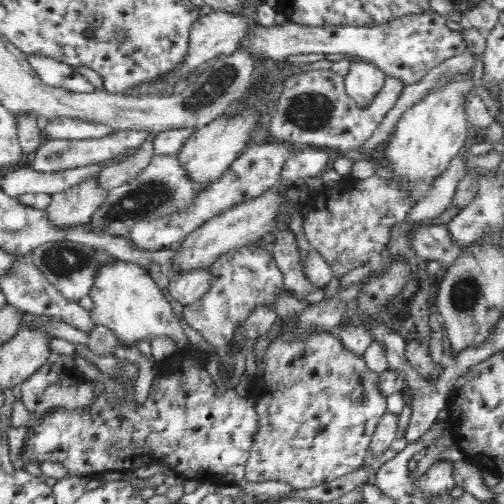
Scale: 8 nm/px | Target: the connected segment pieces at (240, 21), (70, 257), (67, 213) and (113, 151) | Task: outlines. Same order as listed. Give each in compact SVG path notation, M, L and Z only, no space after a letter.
M212 10L210 14L204 14L194 24L190 30L190 53L186 61L176 72L170 72L170 76L166 76L166 80L158 80L156 84L142 84L136 90L128 90L126 95L143 95L146 93L160 93L166 95L174 94L176 84L186 78L190 72L194 72L202 63L206 63L210 59L214 59L219 55L233 54L245 40L248 33L248 18L244 12L223 12L222 10Z
M68 239L45 242L34 248L33 264L53 284L64 297L78 303L83 297L90 294L94 286L94 278L98 276L100 268L110 264L117 264L119 259L109 254L104 248L96 248L89 244L70 241Z
M96 178L82 182L70 190L51 195L45 208L47 221L58 230L70 230L85 224L107 195Z
M118 131L104 138L88 138L84 140L76 139L50 139L32 154L29 161L26 162L30 168L36 172L58 172L67 168L86 166L87 164L101 163L111 159L123 150L138 147L147 137L148 132L144 131Z

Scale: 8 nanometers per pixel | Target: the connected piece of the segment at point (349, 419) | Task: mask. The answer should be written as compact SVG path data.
M296 318L288 319L282 330L272 342L270 342L267 350L258 366L258 371L255 375L248 378L248 394L256 398L255 409L258 411L258 432L254 434L254 444L247 463L245 477L249 482L256 482L258 484L271 484L274 480L284 480L285 482L292 482L296 490L315 488L326 484L326 482L333 482L335 479L346 477L348 474L354 473L364 466L364 458L366 456L366 449L368 448L370 439L376 430L377 424L387 410L387 397L379 391L377 382L379 374L368 369L364 357L350 352L343 342L337 337L336 331L324 332L323 330L314 330L310 332L306 338L302 340L295 340L291 336L291 330L295 325Z

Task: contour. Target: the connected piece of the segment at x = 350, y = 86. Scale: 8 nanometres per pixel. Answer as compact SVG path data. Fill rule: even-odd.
M353 60L344 77L345 90L361 108L368 108L373 96L384 86L386 73L374 62Z

